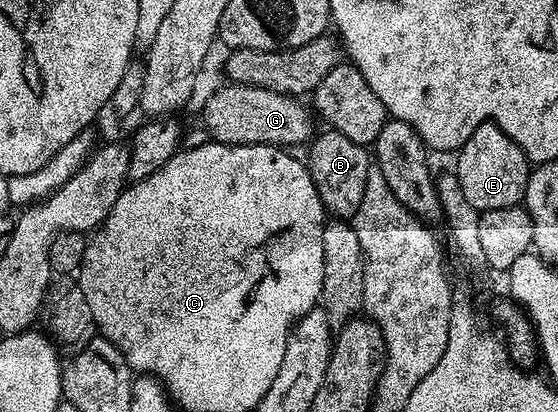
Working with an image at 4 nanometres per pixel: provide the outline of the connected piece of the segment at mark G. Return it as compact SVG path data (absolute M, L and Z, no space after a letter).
M226 84L215 90L203 106L203 122L212 139L230 146L278 146L295 148L310 143L316 133L312 111L302 106L298 97L269 92L256 86Z

